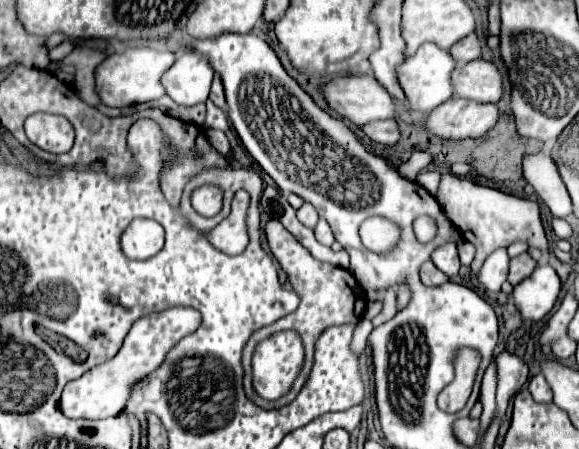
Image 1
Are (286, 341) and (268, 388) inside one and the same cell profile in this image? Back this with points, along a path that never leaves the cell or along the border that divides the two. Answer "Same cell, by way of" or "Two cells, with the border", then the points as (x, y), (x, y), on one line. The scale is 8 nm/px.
Same cell, by way of (280, 356)

